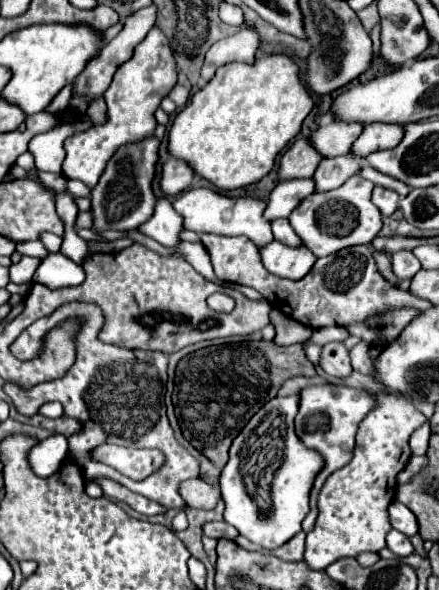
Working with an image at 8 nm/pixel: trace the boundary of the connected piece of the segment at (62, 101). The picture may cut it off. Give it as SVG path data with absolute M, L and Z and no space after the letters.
M73 83L65 85L65 87L57 93L57 97L51 101L51 105L47 107L47 111L51 111L51 113L59 113L59 109L67 109L71 97L73 97Z

